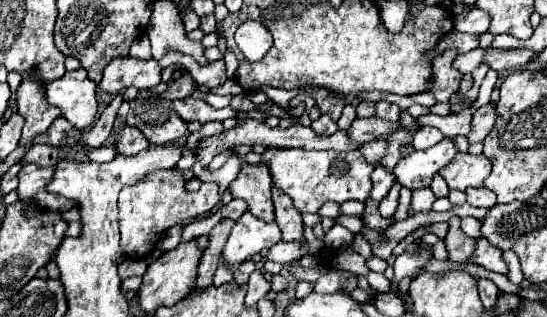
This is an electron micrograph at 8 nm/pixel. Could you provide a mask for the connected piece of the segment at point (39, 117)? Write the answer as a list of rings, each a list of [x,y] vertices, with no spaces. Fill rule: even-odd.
[[[35,73],[23,75],[21,87],[17,89],[17,107],[19,115],[23,115],[23,135],[19,145],[21,147],[33,147],[35,135],[41,135],[49,129],[49,125],[61,115],[57,107],[51,107],[45,101],[45,89],[41,87],[41,79]]]

